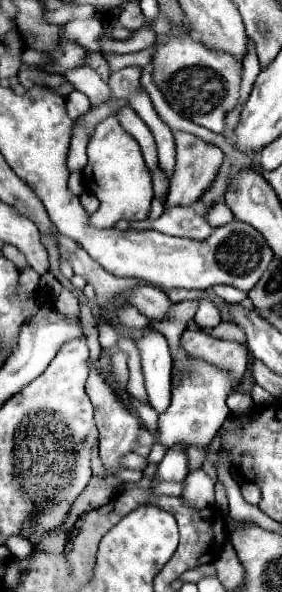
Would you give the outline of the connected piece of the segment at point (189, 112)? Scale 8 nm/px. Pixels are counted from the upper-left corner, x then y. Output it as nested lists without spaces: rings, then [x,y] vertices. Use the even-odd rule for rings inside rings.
[[[171,33],[171,37],[165,37],[165,43],[157,45],[151,73],[155,77],[155,85],[165,95],[167,103],[181,117],[215,133],[225,131],[227,113],[239,105],[239,85],[243,73],[239,57],[207,49],[203,43],[193,41],[187,33]]]

